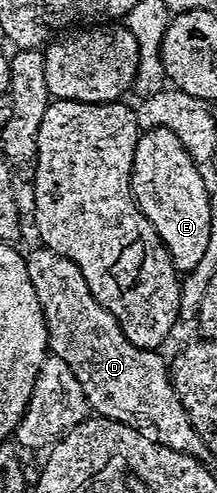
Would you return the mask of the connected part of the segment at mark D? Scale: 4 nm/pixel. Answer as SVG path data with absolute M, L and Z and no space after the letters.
M39 249L27 253L25 260L29 271L30 282L33 283L38 301L41 303L43 315L47 320L48 348L67 364L70 370L76 370L76 377L92 396L88 398L88 406L99 413L104 420L117 421L142 432L155 432L159 445L167 441L191 441L199 432L188 419L184 405L171 382L170 368L166 358L163 359L156 350L139 349L129 343L120 323L103 305L97 303L96 297L89 290L84 275L72 260L61 256L52 249Z

